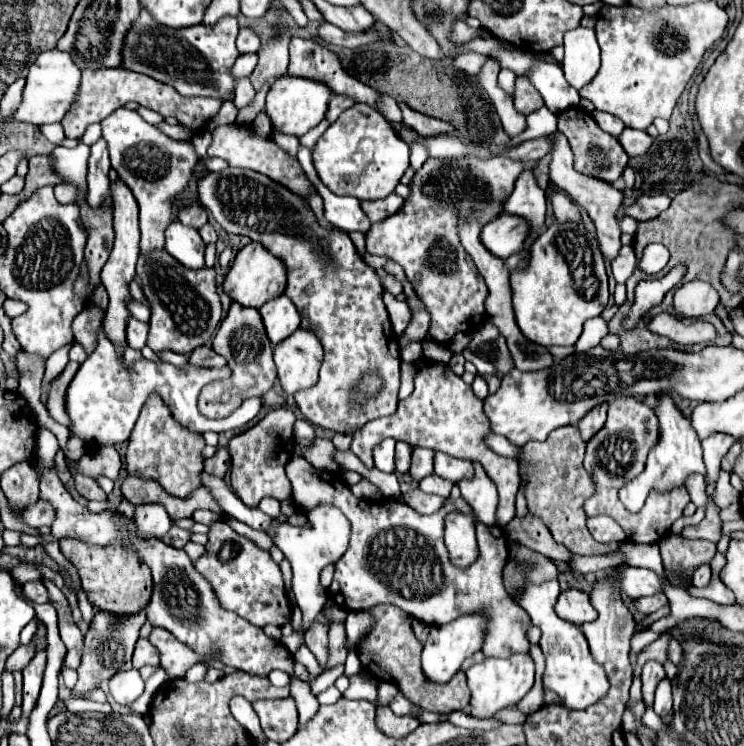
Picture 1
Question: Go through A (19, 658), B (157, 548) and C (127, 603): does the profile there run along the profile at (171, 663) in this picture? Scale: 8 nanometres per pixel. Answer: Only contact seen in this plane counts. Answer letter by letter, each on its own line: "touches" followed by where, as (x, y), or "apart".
A: apart
B: touches (181, 641)
C: apart

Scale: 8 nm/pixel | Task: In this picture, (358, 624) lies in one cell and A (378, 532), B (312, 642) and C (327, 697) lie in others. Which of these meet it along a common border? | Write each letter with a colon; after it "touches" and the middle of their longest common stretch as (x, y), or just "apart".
A: touches (358, 611)
B: apart
C: apart

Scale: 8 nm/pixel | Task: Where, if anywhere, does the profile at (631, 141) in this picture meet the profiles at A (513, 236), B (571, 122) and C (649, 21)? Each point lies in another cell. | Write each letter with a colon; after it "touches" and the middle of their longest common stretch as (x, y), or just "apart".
A: apart
B: touches (623, 148)
C: touches (635, 129)

